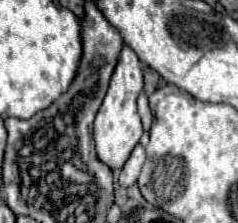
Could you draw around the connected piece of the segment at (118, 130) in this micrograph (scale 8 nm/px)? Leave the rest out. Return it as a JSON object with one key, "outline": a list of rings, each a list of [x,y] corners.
{"outline":[[[125,45],[119,53],[119,63],[113,71],[111,81],[109,81],[109,89],[107,89],[105,99],[103,99],[103,105],[101,105],[101,109],[95,117],[95,131],[93,131],[97,155],[111,169],[121,169],[125,165],[125,161],[129,159],[133,147],[139,143],[139,139],[143,135],[141,119],[137,115],[137,97],[139,97],[141,91],[143,91],[141,61],[135,55],[135,51]]]}

